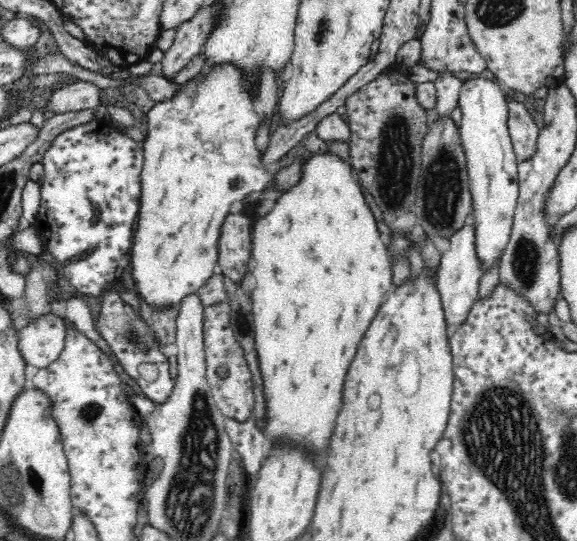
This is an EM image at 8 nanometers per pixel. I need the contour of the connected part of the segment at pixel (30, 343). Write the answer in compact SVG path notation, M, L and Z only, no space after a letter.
M48 312L34 318L18 332L18 345L28 367L46 368L65 348L66 322Z

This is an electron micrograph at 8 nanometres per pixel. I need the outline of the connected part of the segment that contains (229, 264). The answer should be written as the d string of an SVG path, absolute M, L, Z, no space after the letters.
M230 214L222 224L218 251L218 270L235 284L242 281L251 265L251 220L242 214Z

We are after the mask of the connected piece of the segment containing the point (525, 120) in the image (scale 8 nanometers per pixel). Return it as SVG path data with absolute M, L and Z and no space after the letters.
M508 98L508 130L518 162L528 160L536 152L540 129L523 104Z

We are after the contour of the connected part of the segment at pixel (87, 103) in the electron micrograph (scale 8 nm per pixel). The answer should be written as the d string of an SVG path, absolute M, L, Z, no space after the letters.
M88 81L72 82L52 93L44 110L54 114L90 109L102 104L102 88Z

